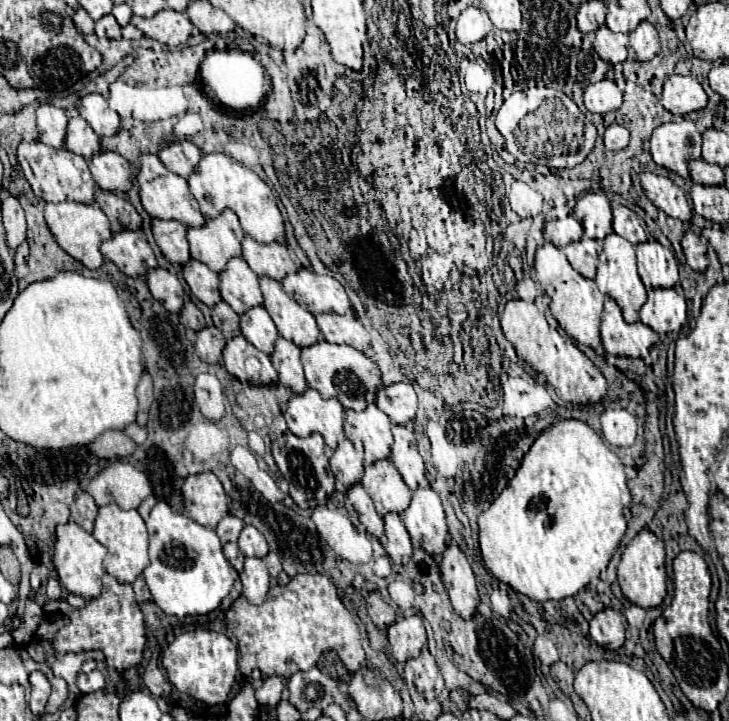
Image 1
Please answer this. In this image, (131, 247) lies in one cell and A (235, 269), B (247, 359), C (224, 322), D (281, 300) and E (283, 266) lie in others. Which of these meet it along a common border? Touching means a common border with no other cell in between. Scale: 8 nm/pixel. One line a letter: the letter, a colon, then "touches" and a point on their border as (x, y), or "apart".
A: apart
B: apart
C: apart
D: apart
E: apart

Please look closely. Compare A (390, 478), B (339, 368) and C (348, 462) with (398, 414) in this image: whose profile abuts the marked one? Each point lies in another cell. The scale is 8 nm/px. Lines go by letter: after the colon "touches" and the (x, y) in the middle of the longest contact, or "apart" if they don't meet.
A: apart
B: touches (376, 393)
C: apart

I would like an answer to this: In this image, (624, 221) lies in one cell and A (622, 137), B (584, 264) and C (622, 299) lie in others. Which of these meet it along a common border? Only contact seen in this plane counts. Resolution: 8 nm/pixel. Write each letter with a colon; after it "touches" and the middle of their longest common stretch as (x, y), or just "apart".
A: apart
B: apart
C: touches (624, 238)

